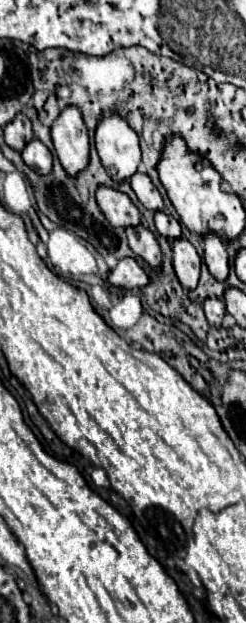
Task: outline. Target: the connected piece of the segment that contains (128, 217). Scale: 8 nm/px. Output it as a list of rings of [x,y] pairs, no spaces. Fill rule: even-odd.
[[[99,187],[97,203],[99,203],[103,215],[107,217],[107,221],[115,227],[127,229],[127,227],[137,227],[141,223],[139,209],[121,191]]]

